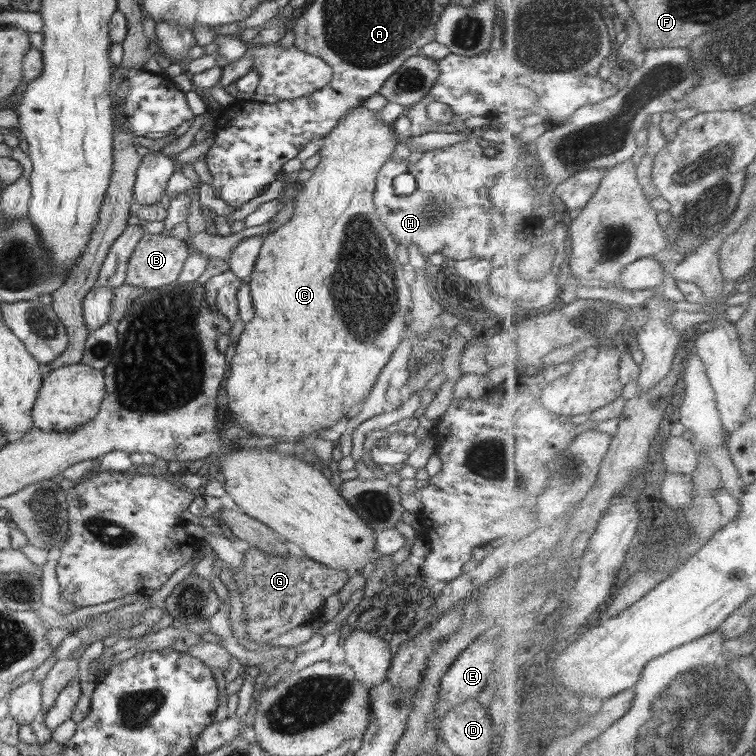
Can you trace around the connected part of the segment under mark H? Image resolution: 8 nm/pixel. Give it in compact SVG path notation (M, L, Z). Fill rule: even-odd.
M469 134L468 140L454 145L425 151L416 163L410 163L409 159L394 161L390 156L379 170L375 182L373 199L377 218L390 231L398 245L416 244L424 256L440 252L450 262L469 258L486 259L491 262L496 271L505 270L509 264L517 265L517 252L525 245L528 237L518 236L518 234L529 232L529 230L520 230L520 225L516 220L508 222L498 212L489 197L489 189L495 184L497 177L501 173L510 175L514 172L514 154L508 154L508 158L500 158L500 150L490 141L476 134ZM404 173L412 174L417 184L414 194L407 197L396 194L393 189L394 178Z

